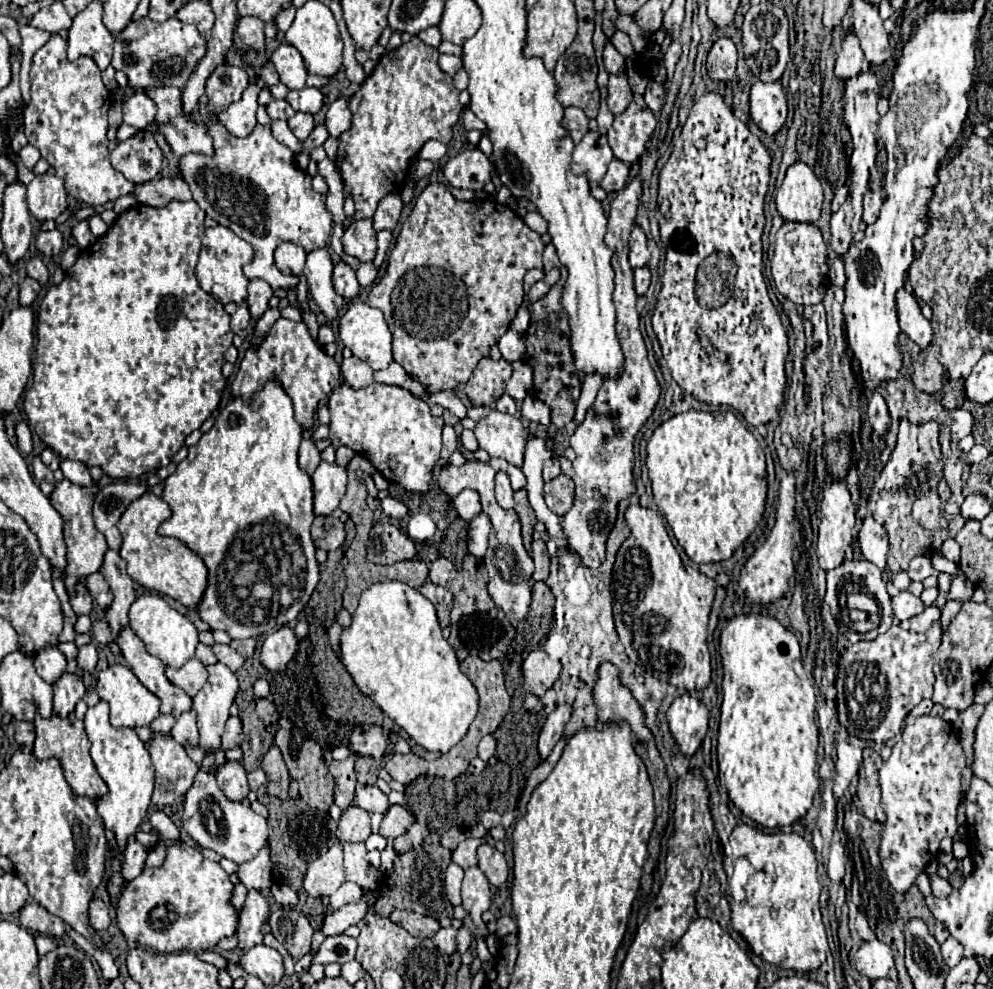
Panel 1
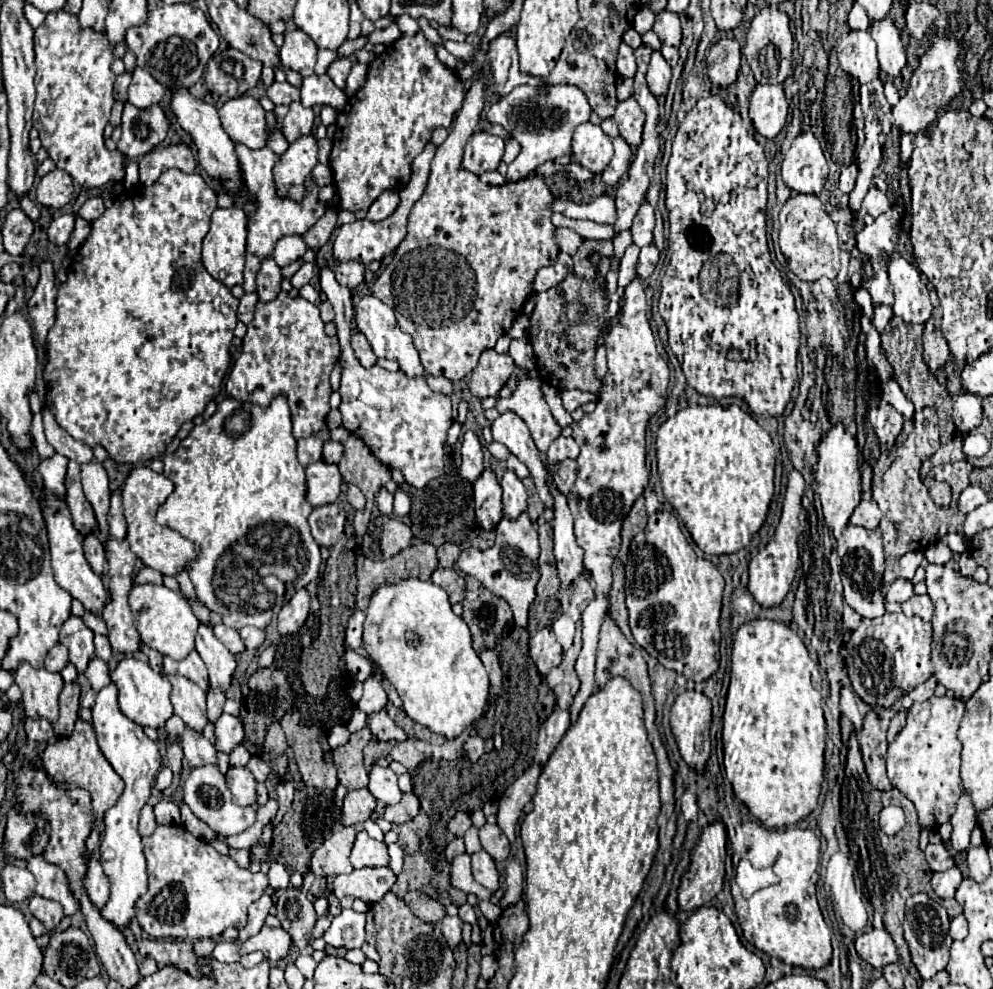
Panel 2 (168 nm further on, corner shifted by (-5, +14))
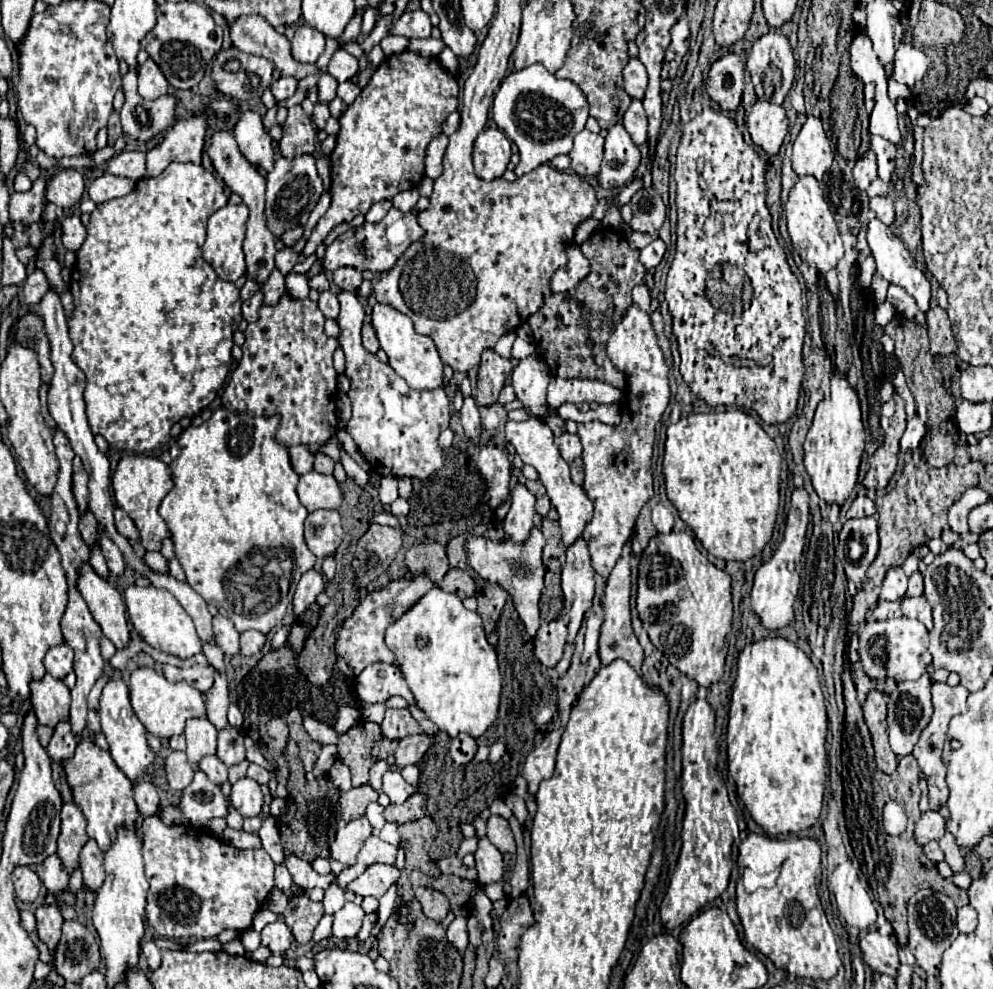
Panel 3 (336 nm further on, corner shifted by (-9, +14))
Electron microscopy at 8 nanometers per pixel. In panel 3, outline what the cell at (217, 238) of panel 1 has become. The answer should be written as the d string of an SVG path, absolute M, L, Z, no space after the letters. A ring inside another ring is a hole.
M226 204L218 212L214 212L208 220L208 238L202 248L204 260L226 282L236 282L242 274L246 274L244 252L242 252L242 242L244 242L244 234L246 234L246 220L248 220L248 210L244 204L238 204L238 206Z

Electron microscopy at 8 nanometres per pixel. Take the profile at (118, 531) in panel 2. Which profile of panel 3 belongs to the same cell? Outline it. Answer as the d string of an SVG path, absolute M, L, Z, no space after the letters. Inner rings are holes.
M116 508L116 510L114 510L114 518L116 518L116 528L118 528L118 532L120 532L124 538L128 538L130 542L136 542L136 540L140 538L138 528L134 526L134 522L128 518L128 514L126 514L122 508Z

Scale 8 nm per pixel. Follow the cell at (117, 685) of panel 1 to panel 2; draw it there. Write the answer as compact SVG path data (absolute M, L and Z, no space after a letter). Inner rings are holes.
M122 658L116 666L116 670L110 672L112 682L118 686L118 704L120 712L134 720L140 726L160 728L164 722L172 716L172 704L170 704L170 682L162 678L162 674L154 672L148 662L136 660L136 658Z

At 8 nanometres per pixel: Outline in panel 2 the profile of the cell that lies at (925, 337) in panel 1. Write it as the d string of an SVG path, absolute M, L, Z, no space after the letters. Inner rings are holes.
M900 254L886 258L886 262L890 262L888 276L896 296L896 302L892 306L894 314L910 324L926 324L932 316L932 304L928 298L928 288L920 280L920 272Z

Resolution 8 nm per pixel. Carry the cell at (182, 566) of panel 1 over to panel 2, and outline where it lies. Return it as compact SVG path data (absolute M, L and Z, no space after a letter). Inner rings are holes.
M148 466L134 468L122 486L124 516L128 522L126 540L130 544L130 550L142 560L144 566L154 568L166 576L178 576L180 572L188 572L190 562L194 562L194 558L198 558L194 542L182 538L176 530L172 530L168 526L156 524L156 518L154 518L156 510L166 502L166 498L172 492L174 492L174 484L166 476L150 470Z

